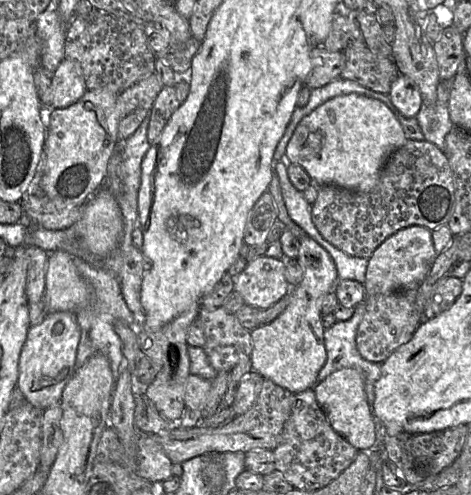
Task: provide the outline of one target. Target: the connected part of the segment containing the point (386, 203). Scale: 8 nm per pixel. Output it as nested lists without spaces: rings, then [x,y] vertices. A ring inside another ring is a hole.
[[[408,140],[398,148],[387,160],[384,165],[379,182],[377,186],[368,193],[354,192],[347,189],[337,187],[335,185],[321,185],[318,186],[318,195],[315,202],[312,204],[312,221],[316,226],[317,230],[332,245],[334,245],[339,250],[342,250],[348,255],[360,258],[369,259],[376,248],[382,244],[389,236],[393,235],[397,231],[412,226],[418,225],[428,228],[429,230],[435,230],[436,228],[445,225],[449,222],[455,205],[455,186],[454,186],[454,175],[451,167],[449,165],[448,159],[445,154],[433,143],[426,140]]]

